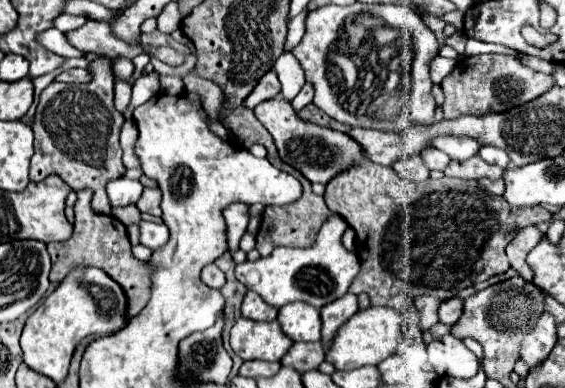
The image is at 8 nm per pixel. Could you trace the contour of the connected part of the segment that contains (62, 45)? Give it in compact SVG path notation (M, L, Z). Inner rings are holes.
M50 28L50 30L42 32L42 34L40 34L40 42L42 42L48 50L52 50L52 52L56 52L56 54L60 54L60 56L66 56L66 58L84 58L84 52L78 52L78 50L66 40L66 36L64 36L60 30L56 30L56 28Z

